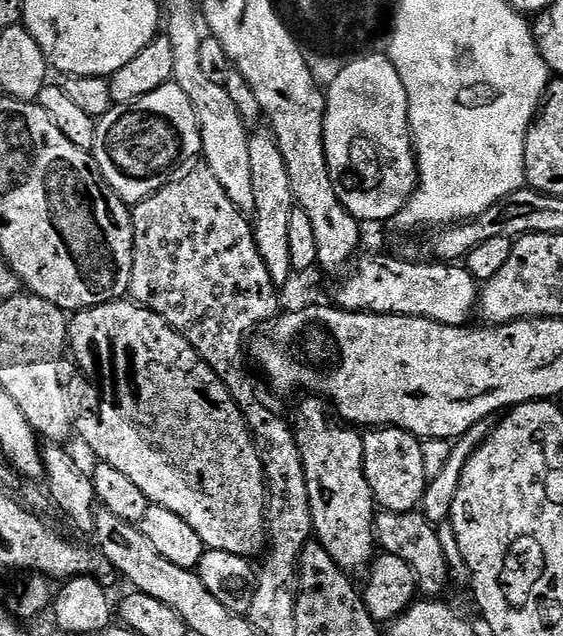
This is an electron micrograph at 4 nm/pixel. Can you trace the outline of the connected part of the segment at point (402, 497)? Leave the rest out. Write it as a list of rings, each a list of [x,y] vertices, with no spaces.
[[[379,427],[369,429],[363,435],[363,461],[367,485],[371,485],[371,493],[378,508],[387,511],[416,511],[421,506],[421,498],[425,487],[429,484],[427,469],[423,469],[422,440],[410,431],[398,427]]]

